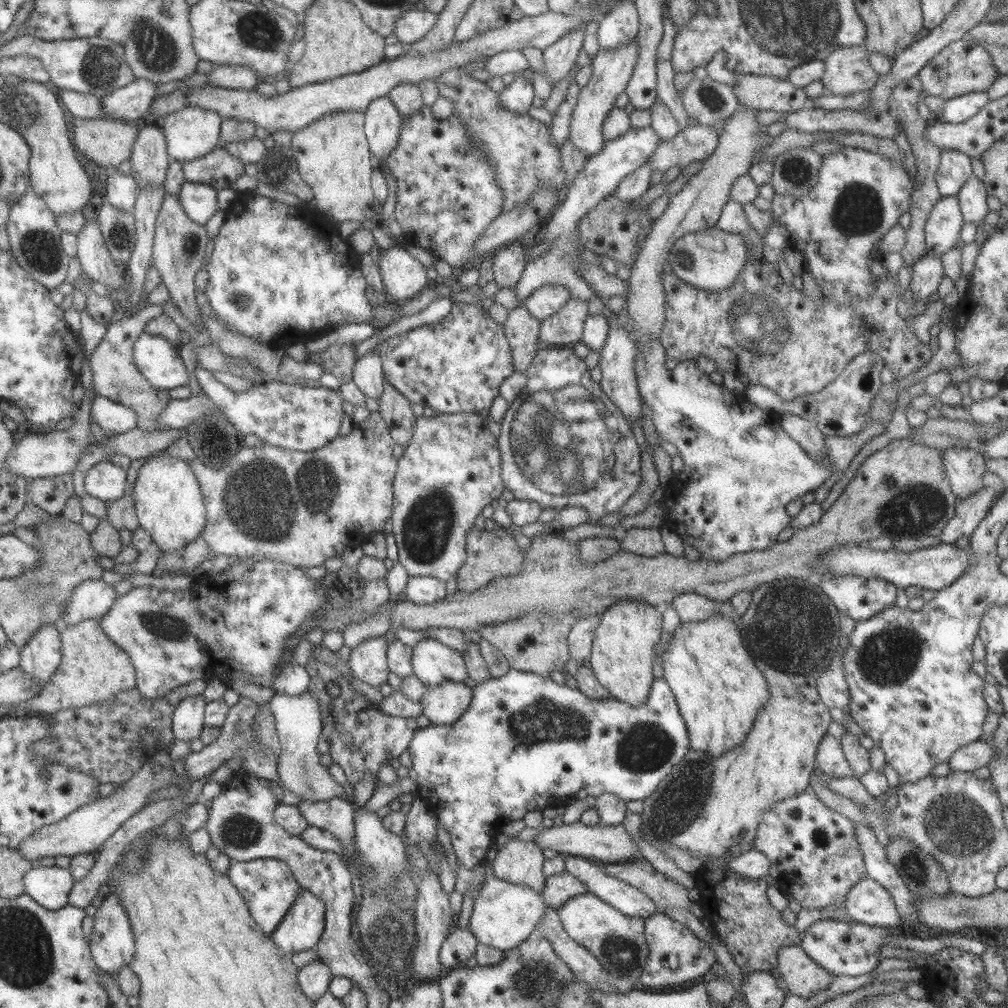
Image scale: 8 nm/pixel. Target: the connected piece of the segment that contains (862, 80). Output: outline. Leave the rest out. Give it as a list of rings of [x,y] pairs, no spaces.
[[[863,45],[840,46],[833,50],[823,63],[825,64],[825,71],[821,82],[829,94],[844,96],[845,94],[871,90],[879,79],[877,72],[871,65],[869,54]]]

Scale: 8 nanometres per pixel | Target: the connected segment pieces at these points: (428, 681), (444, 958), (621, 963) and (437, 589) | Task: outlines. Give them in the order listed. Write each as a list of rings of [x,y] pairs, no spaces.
[[[432,638],[413,646],[412,665],[413,674],[429,688],[444,681],[464,683],[469,678],[462,653]]]
[[[453,927],[439,952],[441,970],[463,966],[467,960],[474,958],[478,944],[469,927],[464,930]]]
[[[591,892],[572,897],[557,911],[570,938],[591,952],[610,975],[628,978],[634,986],[641,987],[641,974],[649,957],[642,917],[625,915]]]
[[[409,576],[404,600],[428,605],[446,598],[446,582],[427,576]]]

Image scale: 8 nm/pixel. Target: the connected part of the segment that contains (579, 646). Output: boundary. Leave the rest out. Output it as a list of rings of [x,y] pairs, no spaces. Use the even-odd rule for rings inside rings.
[[[602,613],[592,614],[588,618],[582,618],[572,626],[571,632],[568,634],[568,652],[570,660],[582,664],[591,656],[593,647],[593,635],[596,627],[602,621]]]

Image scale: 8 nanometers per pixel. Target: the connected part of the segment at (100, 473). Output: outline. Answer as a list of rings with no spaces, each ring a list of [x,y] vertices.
[[[104,461],[88,469],[85,489],[90,496],[104,501],[118,500],[130,490],[126,471],[112,461]]]

